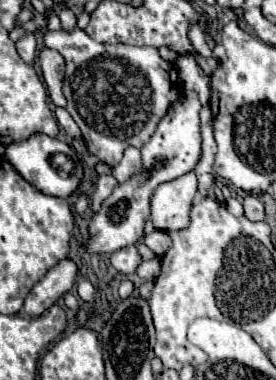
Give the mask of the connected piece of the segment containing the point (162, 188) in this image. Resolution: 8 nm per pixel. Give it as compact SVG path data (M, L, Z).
M194 171L158 185L150 199L150 219L154 227L170 233L188 227L188 215L196 189L198 181Z

